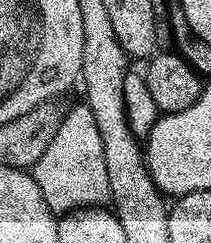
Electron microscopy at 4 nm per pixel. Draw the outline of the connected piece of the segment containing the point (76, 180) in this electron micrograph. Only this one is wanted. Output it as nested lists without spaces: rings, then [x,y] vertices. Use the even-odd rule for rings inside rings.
[[[78,104],[65,110],[65,118],[55,136],[51,136],[47,180],[53,186],[53,203],[49,208],[57,216],[67,214],[70,210],[81,210],[85,206],[101,206],[109,198],[103,136],[99,136],[99,124],[95,124],[95,116],[89,106]]]

